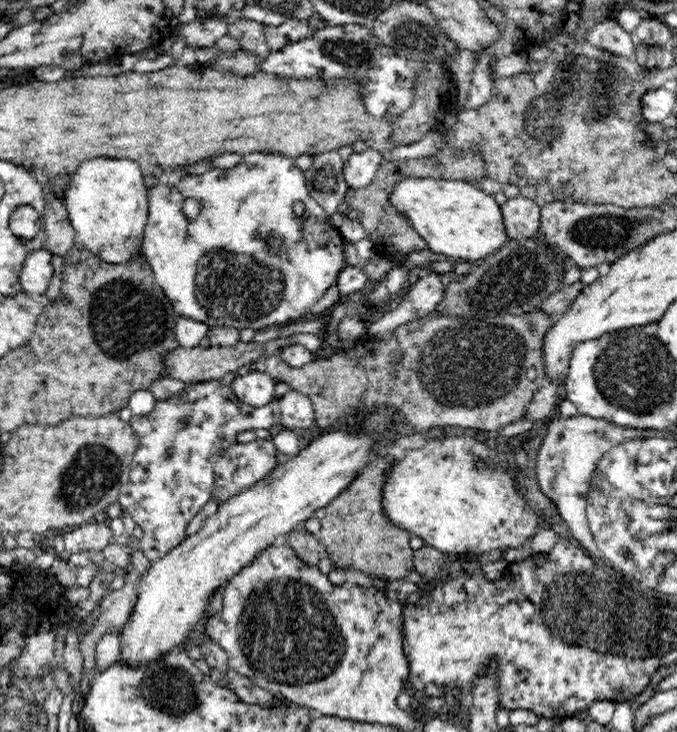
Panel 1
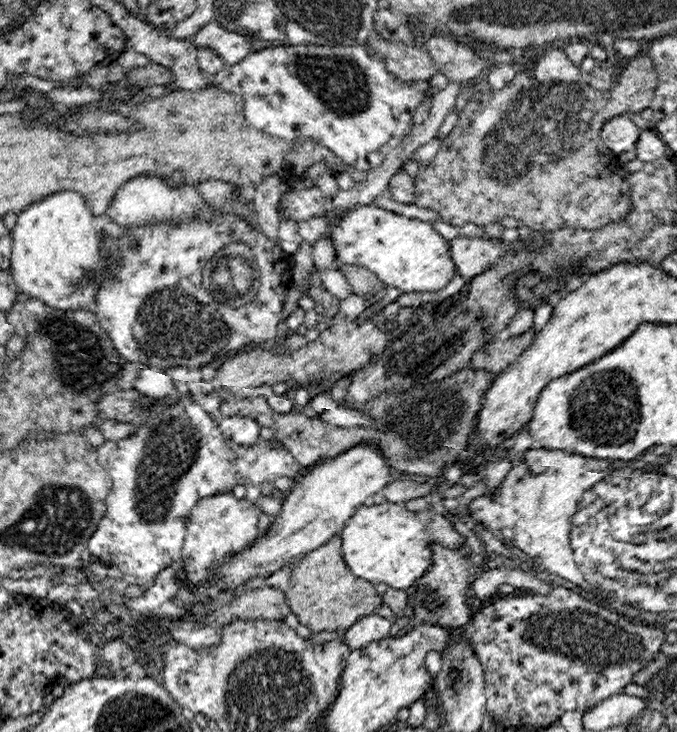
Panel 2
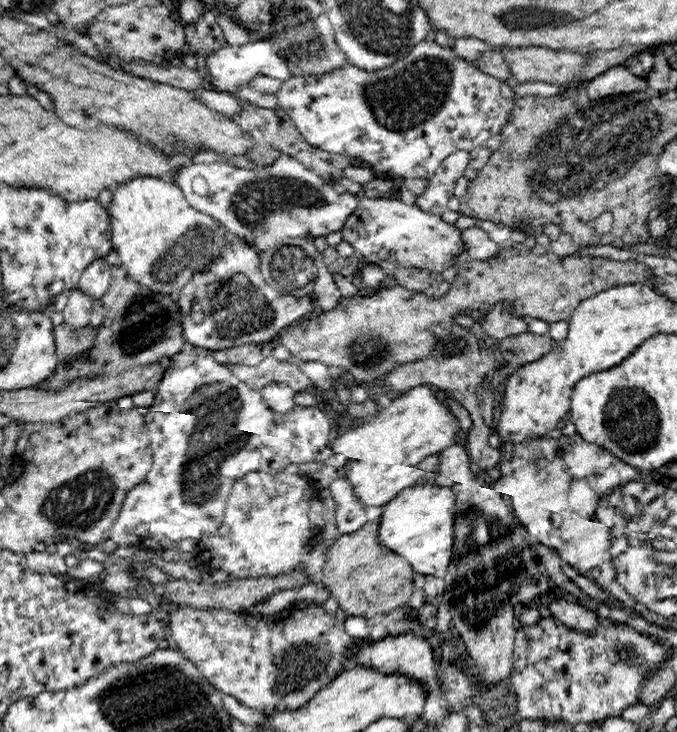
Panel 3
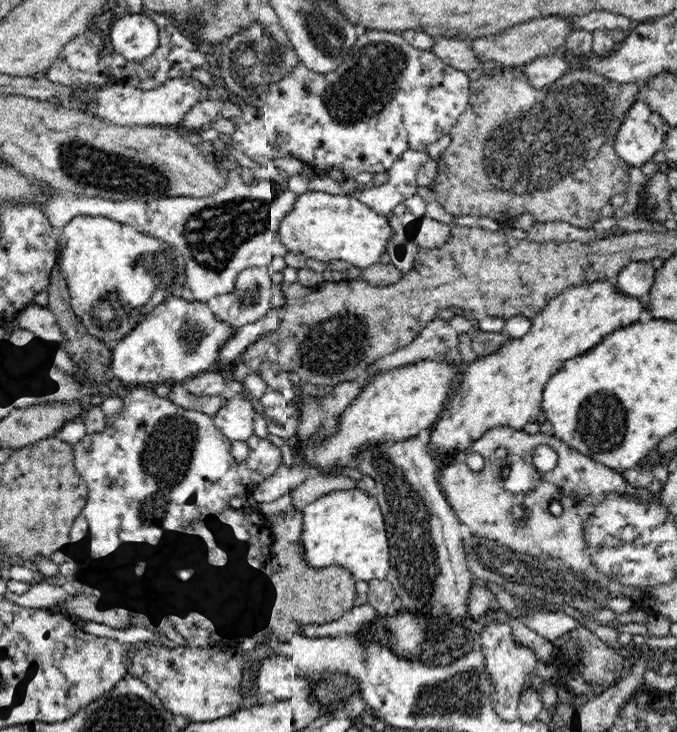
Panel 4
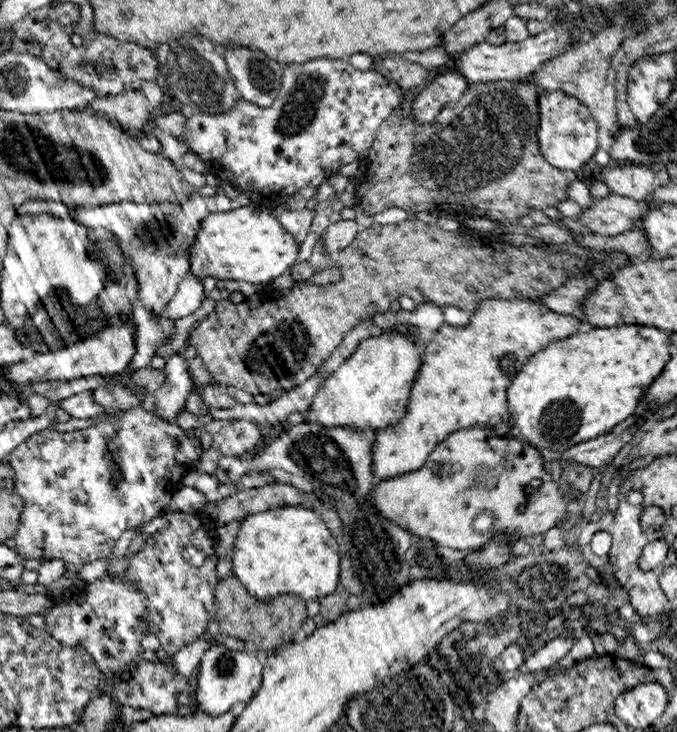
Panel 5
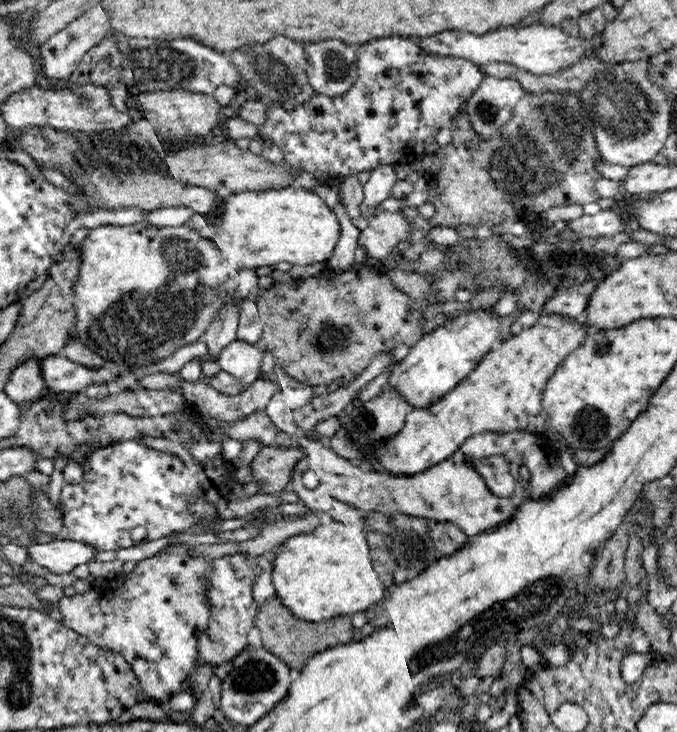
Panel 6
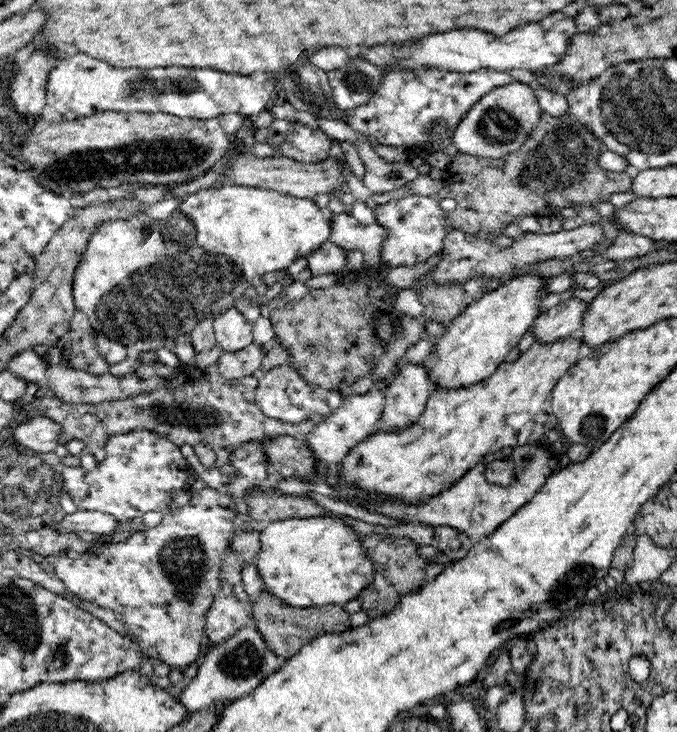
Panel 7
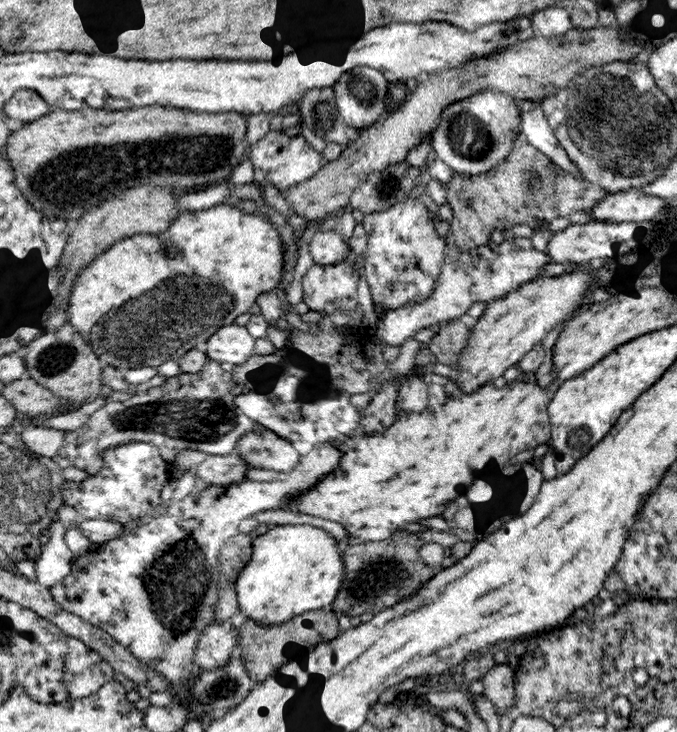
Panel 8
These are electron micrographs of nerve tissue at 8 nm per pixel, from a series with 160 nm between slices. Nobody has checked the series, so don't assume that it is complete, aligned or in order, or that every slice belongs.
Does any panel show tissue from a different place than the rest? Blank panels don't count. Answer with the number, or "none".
none

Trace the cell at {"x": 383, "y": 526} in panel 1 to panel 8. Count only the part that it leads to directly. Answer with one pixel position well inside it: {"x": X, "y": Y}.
{"x": 265, "y": 651}

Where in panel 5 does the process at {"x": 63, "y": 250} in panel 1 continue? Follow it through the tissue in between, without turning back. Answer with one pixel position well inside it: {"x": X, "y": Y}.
{"x": 0, "y": 341}

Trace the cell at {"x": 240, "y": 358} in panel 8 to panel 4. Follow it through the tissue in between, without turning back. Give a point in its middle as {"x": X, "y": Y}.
{"x": 235, "y": 418}

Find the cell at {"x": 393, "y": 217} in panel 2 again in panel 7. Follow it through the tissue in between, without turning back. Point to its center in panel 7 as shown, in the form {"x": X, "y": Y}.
{"x": 155, "y": 269}

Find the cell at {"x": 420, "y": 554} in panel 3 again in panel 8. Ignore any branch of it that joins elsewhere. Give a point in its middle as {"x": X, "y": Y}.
{"x": 294, "y": 570}

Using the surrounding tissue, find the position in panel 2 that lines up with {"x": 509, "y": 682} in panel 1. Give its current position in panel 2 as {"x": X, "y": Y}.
{"x": 484, "y": 697}

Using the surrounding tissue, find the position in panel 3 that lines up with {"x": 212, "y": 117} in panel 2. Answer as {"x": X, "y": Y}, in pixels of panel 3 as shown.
{"x": 270, "y": 127}

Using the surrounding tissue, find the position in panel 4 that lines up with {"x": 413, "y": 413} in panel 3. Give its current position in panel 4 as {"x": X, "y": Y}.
{"x": 370, "y": 414}

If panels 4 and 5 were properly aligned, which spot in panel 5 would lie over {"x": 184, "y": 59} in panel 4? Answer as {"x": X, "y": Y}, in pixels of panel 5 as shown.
{"x": 116, "y": 41}

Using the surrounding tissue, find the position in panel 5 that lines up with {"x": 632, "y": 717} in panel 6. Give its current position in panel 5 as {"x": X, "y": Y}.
{"x": 595, "y": 699}

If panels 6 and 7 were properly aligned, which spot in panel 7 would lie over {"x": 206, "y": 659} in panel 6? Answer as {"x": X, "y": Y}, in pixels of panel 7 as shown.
{"x": 207, "y": 629}

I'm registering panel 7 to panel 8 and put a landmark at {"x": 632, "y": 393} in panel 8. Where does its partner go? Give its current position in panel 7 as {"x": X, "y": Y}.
{"x": 643, "y": 382}

